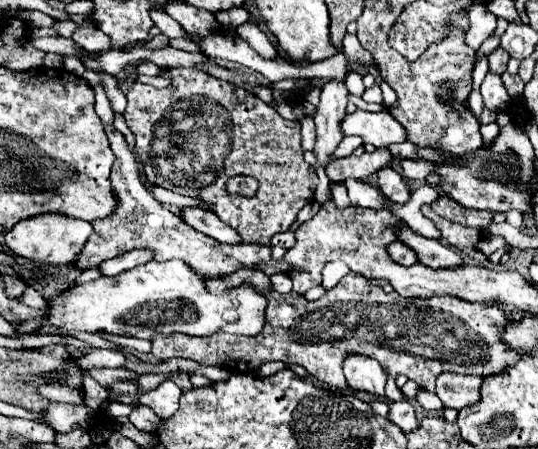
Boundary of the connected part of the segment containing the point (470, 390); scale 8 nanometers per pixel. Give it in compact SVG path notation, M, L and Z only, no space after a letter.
M440 374L436 382L436 394L444 402L444 408L460 410L464 406L476 404L480 400L480 376L462 376L462 374Z

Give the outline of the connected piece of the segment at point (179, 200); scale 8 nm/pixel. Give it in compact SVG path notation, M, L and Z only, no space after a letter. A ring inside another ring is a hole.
M156 186L152 190L152 194L162 202L162 204L168 204L172 208L182 208L182 206L198 206L198 208L204 208L204 210L212 210L206 202L196 202L196 198L188 198L188 196L182 196L182 194L176 194L176 192L170 192L166 188L160 188Z

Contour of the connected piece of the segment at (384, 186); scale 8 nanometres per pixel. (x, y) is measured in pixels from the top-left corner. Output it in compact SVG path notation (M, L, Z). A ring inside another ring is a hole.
M384 170L384 172L376 172L376 178L378 178L378 186L380 190L394 202L398 204L404 204L410 200L410 192L408 188L404 186L402 182L402 176L396 172L396 170Z

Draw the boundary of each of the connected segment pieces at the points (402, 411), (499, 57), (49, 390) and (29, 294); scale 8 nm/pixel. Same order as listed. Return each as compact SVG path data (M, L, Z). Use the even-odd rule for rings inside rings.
M400 400L400 402L388 402L388 420L392 424L396 424L402 432L410 432L410 430L416 430L418 426L418 418L416 418L416 412L414 412L414 406L408 402L408 400Z
M494 50L490 56L488 56L488 60L490 60L490 70L492 72L498 72L498 74L502 74L502 72L506 72L506 64L508 64L508 52L506 50Z
M46 384L40 386L40 396L48 398L48 402L62 402L62 404L84 404L84 388L70 388L66 384Z
M26 288L26 292L18 298L18 302L22 302L24 306L30 306L30 308L36 308L36 310L46 308L46 300L34 288Z

